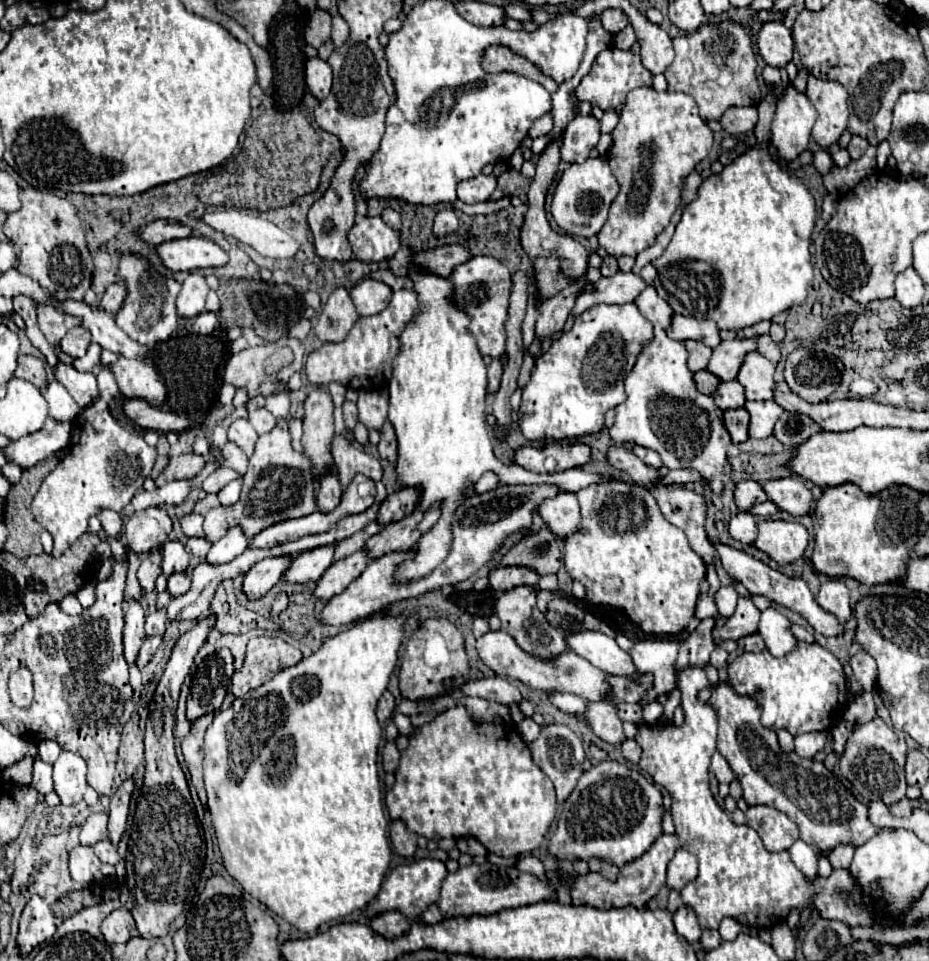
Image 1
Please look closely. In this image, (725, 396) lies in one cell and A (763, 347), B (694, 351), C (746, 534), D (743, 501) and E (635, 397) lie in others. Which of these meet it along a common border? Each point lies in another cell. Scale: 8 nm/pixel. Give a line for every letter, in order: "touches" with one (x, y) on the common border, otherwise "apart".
A: apart
B: apart
C: apart
D: apart
E: touches (715, 404)

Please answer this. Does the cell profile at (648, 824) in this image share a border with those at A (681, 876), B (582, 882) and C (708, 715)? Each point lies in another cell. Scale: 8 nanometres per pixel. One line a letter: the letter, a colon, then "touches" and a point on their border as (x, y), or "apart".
A: apart
B: touches (643, 854)
C: touches (657, 785)

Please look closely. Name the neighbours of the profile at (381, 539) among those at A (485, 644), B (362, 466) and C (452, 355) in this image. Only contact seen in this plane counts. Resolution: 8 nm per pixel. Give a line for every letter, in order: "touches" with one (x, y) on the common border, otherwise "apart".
A: apart
B: apart
C: touches (432, 525)

